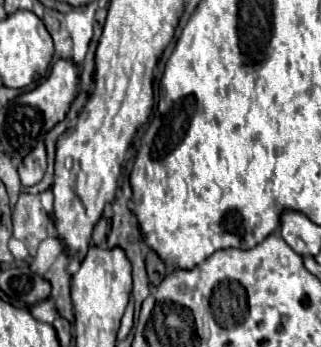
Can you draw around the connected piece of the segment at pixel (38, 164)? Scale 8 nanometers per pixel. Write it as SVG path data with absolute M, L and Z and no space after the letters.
M39 143L17 167L21 185L23 187L33 187L43 179L43 173L47 169L47 155L45 155L45 145Z

